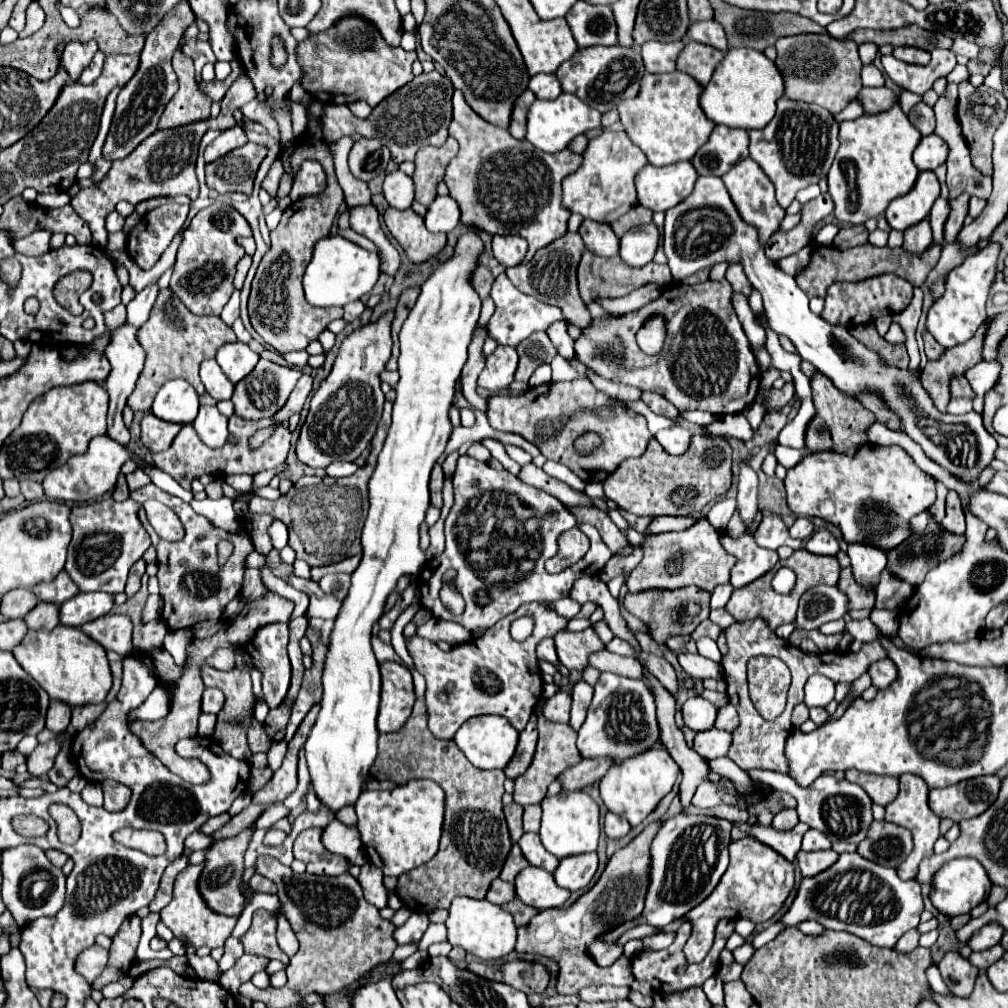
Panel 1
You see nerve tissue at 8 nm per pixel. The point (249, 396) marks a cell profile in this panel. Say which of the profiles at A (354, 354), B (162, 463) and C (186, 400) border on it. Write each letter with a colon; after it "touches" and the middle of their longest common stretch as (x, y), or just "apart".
A: apart
B: touches (253, 419)
C: apart

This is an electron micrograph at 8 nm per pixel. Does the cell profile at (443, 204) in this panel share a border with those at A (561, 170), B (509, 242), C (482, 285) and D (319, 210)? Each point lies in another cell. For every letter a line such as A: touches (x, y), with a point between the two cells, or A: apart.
A: touches (457, 204)
B: apart
C: apart
D: apart

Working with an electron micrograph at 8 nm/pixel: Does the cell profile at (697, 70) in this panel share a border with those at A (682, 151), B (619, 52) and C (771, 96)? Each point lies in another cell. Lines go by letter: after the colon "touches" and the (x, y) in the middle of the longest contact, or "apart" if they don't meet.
A: touches (691, 76)
B: apart
C: touches (713, 70)

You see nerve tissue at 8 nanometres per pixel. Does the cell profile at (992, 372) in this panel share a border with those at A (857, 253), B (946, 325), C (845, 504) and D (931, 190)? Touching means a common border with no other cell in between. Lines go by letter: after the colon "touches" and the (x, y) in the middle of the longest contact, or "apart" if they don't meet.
A: apart
B: apart
C: apart
D: apart

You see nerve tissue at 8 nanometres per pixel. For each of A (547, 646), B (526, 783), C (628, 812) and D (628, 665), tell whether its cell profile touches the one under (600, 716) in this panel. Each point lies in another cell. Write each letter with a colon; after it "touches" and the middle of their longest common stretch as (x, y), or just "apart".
A: apart
B: touches (577, 747)
C: touches (635, 754)
D: touches (621, 675)

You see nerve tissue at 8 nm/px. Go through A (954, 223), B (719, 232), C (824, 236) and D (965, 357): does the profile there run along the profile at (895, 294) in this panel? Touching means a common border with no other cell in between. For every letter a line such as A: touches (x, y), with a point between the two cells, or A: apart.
A: apart
B: touches (833, 324)
C: apart
D: apart

